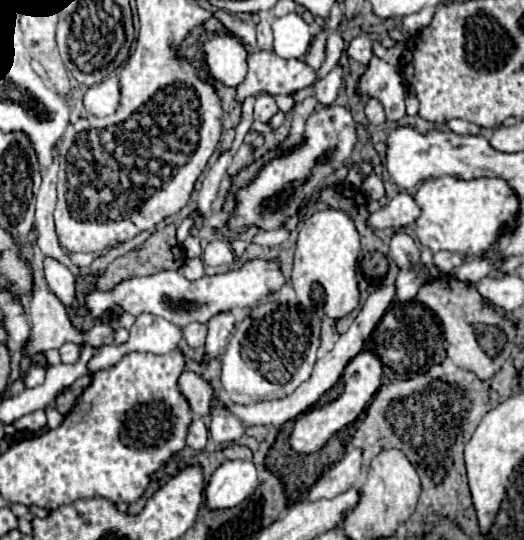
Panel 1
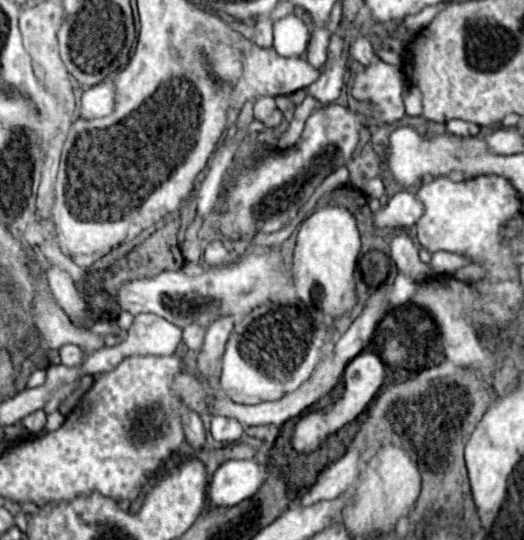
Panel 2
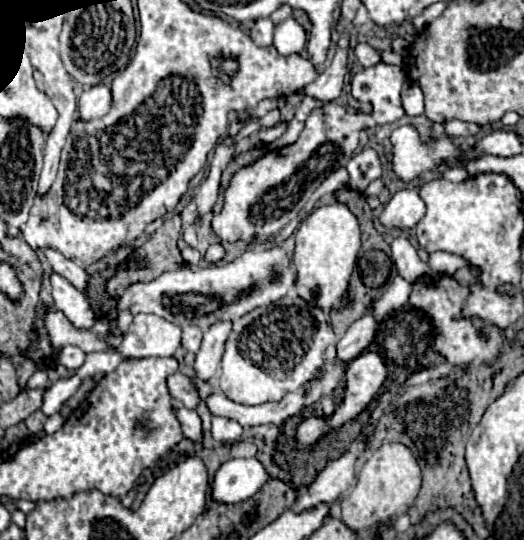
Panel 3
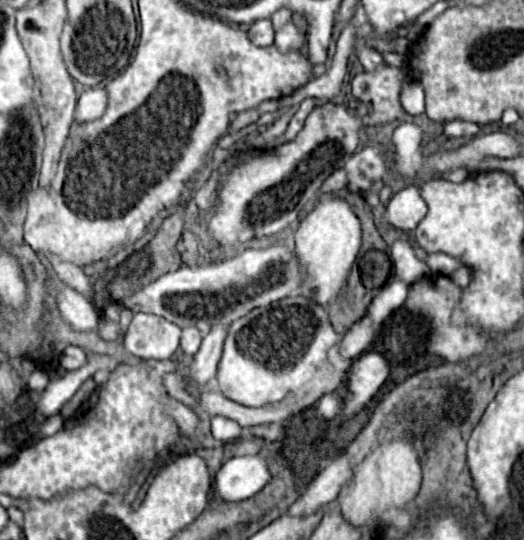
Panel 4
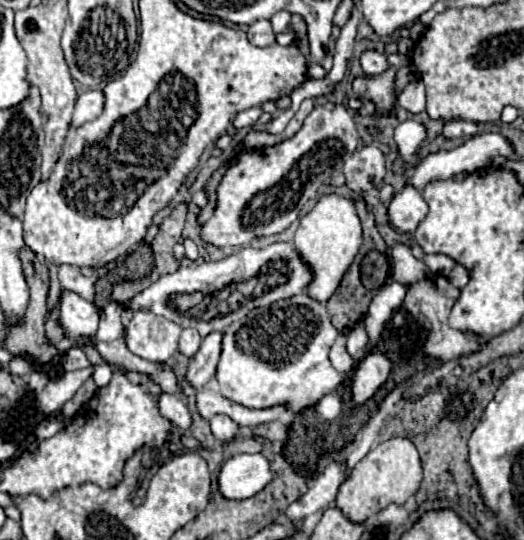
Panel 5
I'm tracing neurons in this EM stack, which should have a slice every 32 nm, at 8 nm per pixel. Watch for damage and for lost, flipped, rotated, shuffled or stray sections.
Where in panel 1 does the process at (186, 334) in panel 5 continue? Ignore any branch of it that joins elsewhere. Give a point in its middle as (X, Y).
(195, 335)

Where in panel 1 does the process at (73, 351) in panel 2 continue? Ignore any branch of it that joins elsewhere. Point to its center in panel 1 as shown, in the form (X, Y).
(70, 353)

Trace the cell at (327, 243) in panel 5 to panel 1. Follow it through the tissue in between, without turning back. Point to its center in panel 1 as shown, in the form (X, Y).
(326, 254)

